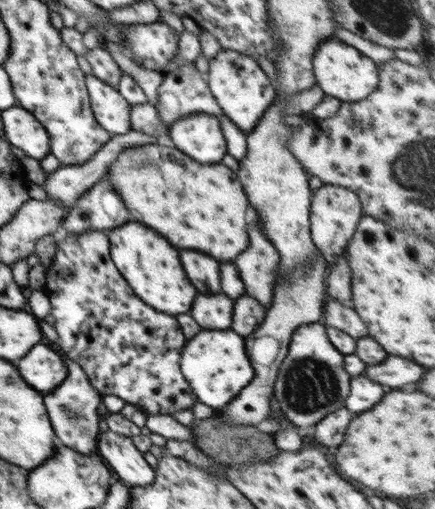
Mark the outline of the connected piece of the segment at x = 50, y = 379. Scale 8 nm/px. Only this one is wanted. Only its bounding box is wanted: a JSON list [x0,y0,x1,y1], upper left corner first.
[18,343,68,392]

